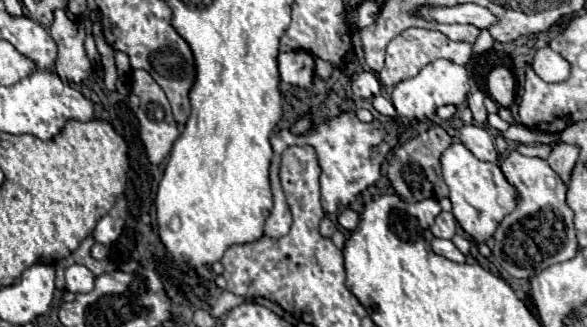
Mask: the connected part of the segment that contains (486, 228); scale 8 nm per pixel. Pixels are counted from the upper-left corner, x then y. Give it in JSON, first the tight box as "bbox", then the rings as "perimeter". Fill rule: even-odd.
{"bbox":[442,142,518,242],"perimeter":[[[454,142],[444,154],[442,154],[442,174],[450,188],[450,202],[452,202],[452,214],[458,220],[458,224],[464,228],[468,236],[476,242],[486,242],[494,236],[498,224],[506,214],[510,214],[518,204],[518,192],[516,188],[506,180],[500,166],[494,162],[482,162],[478,160],[464,144]]]}

